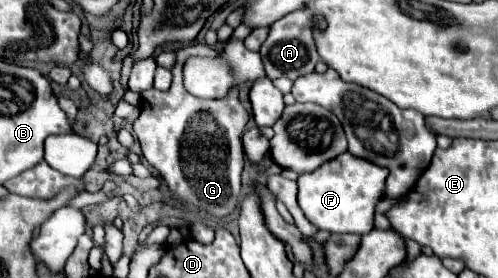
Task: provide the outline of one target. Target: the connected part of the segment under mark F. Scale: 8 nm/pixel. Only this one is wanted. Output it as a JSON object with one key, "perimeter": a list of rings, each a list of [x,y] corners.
{"perimeter":[[[350,152],[322,164],[314,172],[298,178],[298,206],[310,224],[332,234],[368,234],[374,222],[374,206],[384,194],[386,168],[374,166],[368,160],[356,158]]]}

